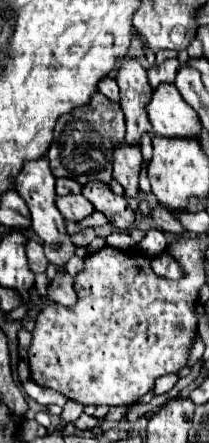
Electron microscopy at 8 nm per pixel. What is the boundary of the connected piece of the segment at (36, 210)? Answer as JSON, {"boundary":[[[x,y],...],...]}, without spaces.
{"boundary":[[[42,157],[42,159],[36,159],[36,161],[26,161],[24,163],[24,169],[20,171],[20,175],[16,177],[18,179],[18,185],[16,185],[16,191],[20,193],[20,197],[28,203],[30,207],[30,213],[32,213],[32,229],[34,233],[42,239],[42,245],[44,245],[44,253],[48,257],[48,261],[56,267],[58,273],[64,273],[66,271],[66,263],[70,261],[70,257],[74,255],[76,247],[74,243],[70,241],[70,235],[66,231],[66,221],[64,217],[58,213],[58,207],[54,207],[54,197],[56,197],[56,191],[54,191],[54,175],[50,173],[50,167],[48,167],[48,159]]]}

